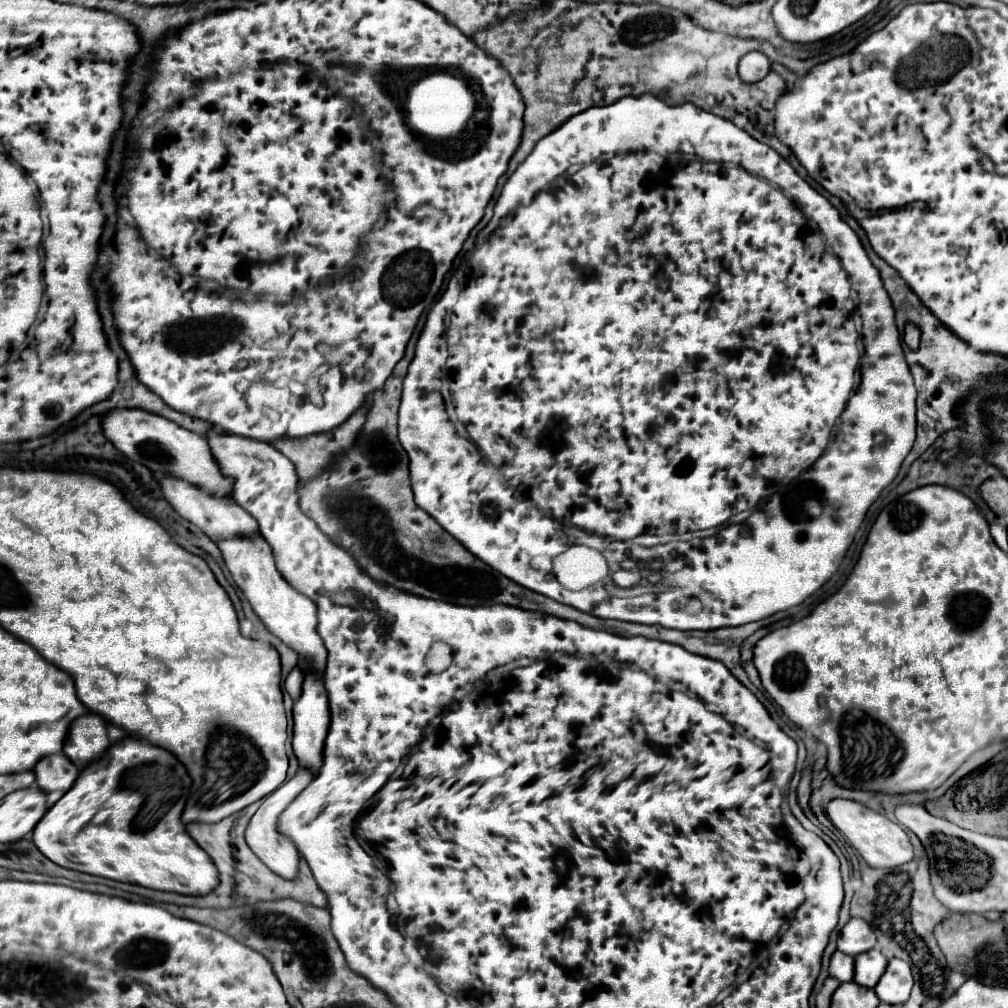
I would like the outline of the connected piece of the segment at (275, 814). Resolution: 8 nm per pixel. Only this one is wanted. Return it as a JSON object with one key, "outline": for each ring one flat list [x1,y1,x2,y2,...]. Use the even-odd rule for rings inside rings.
{"outline":[[301,767,293,779,285,781,281,787,277,787,271,795,265,797,265,801,261,803,261,807,259,807,257,813,253,815,253,819,251,819,249,827,247,827,247,833,245,833,247,845,253,849,253,853,255,853,271,871,275,871,275,873,281,875,281,877,291,877,291,879,297,877,299,851,297,851,295,843,293,843,289,837,285,837,283,833,279,833,277,821,279,821,279,815,285,811,285,807,311,783,311,779,313,779,313,773,311,773,309,769,305,769,305,767]]}

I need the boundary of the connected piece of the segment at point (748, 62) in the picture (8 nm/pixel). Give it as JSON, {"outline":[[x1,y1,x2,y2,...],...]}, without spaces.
{"outline":[[747,53,741,61,739,61,739,77,745,83,757,83,761,81,771,69,769,59,763,53]]}

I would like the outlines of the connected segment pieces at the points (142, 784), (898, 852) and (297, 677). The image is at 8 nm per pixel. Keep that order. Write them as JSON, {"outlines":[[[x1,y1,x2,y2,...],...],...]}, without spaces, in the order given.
{"outlines":[[[123,737,115,745,109,745,109,753,101,761,87,765,73,789,45,813,33,831,33,843,47,859,73,871,181,895,207,895,217,887,219,871,181,823,191,783,187,767,173,753,147,741]],[[833,799,827,805,827,815,833,825,851,841,869,867,897,867,913,859,913,847,901,825,889,821,885,815,849,799]],[[293,667,293,671,289,673,289,677,285,679,285,691,291,695,291,699,295,701,299,695,301,695,301,685,303,685,303,675,301,669]]]}

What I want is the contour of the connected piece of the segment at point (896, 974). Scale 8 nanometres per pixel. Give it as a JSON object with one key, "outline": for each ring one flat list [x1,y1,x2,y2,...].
{"outline":[[891,959,883,977,875,987,875,993,883,1003,903,1005,909,999,911,987,913,987,913,977,909,965,901,959]]}

